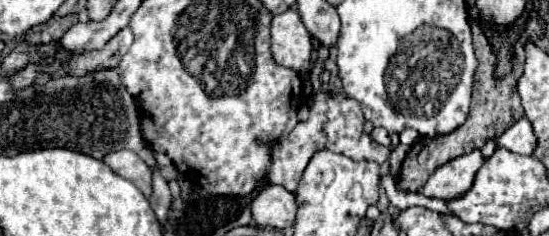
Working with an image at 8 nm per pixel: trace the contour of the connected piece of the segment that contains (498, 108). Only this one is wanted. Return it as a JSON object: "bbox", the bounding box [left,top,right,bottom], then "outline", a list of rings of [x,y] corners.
{"bbox":[397,22,525,192],"outline":[[[471,22],[471,32],[473,32],[473,46],[475,46],[475,56],[479,60],[479,66],[475,70],[475,82],[473,82],[473,100],[471,100],[471,110],[469,110],[469,116],[465,120],[465,124],[461,124],[457,130],[453,130],[451,134],[445,134],[445,136],[437,136],[437,138],[429,138],[429,136],[423,136],[419,138],[421,142],[415,142],[411,146],[411,150],[407,152],[407,158],[403,160],[401,164],[401,172],[399,172],[399,178],[397,178],[397,188],[401,192],[419,192],[425,182],[429,180],[429,176],[443,164],[447,164],[449,160],[457,158],[457,156],[463,156],[475,148],[483,148],[483,144],[491,138],[497,138],[501,136],[501,132],[505,132],[509,126],[513,126],[521,116],[523,116],[523,110],[521,110],[521,100],[519,100],[519,94],[517,94],[517,88],[515,88],[515,82],[517,78],[521,78],[521,70],[523,70],[523,64],[525,64],[525,52],[523,52],[523,46],[525,42],[519,40],[515,46],[515,60],[513,60],[513,72],[505,78],[495,78],[495,64],[497,64],[497,58],[491,50],[489,44],[485,44],[485,36],[481,32],[481,26],[479,22]]]}

